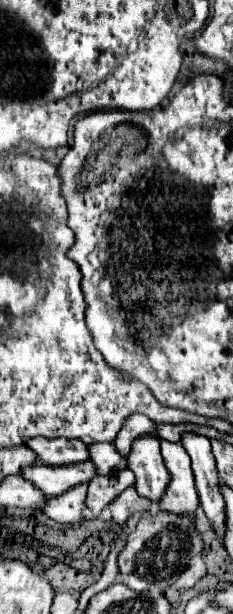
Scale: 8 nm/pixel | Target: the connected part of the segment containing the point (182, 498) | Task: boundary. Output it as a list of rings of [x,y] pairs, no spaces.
[[[161,440],[161,454],[165,468],[169,470],[171,482],[163,498],[157,502],[159,508],[169,510],[173,514],[185,514],[185,512],[193,514],[199,504],[189,454],[185,452],[185,448],[181,448],[179,442],[167,442],[167,440]]]

